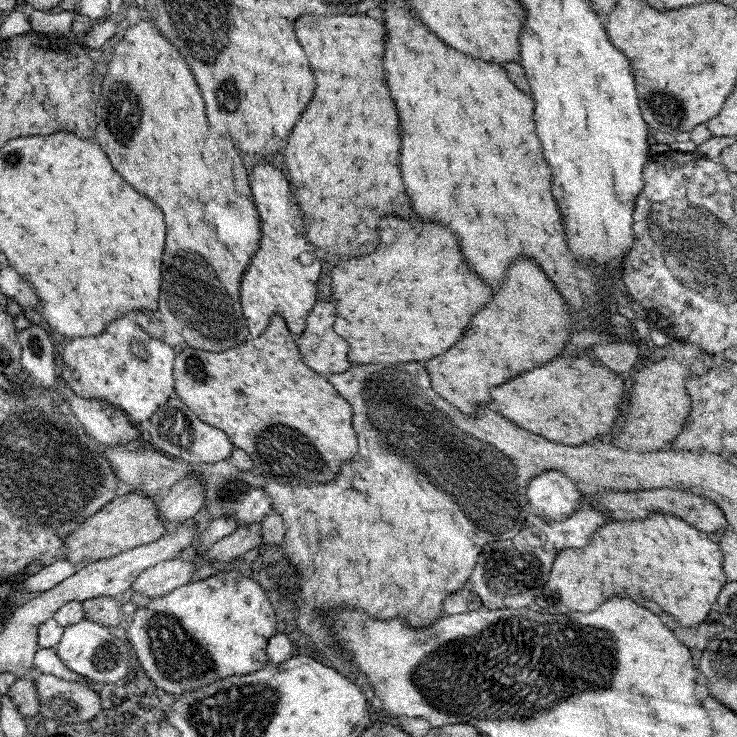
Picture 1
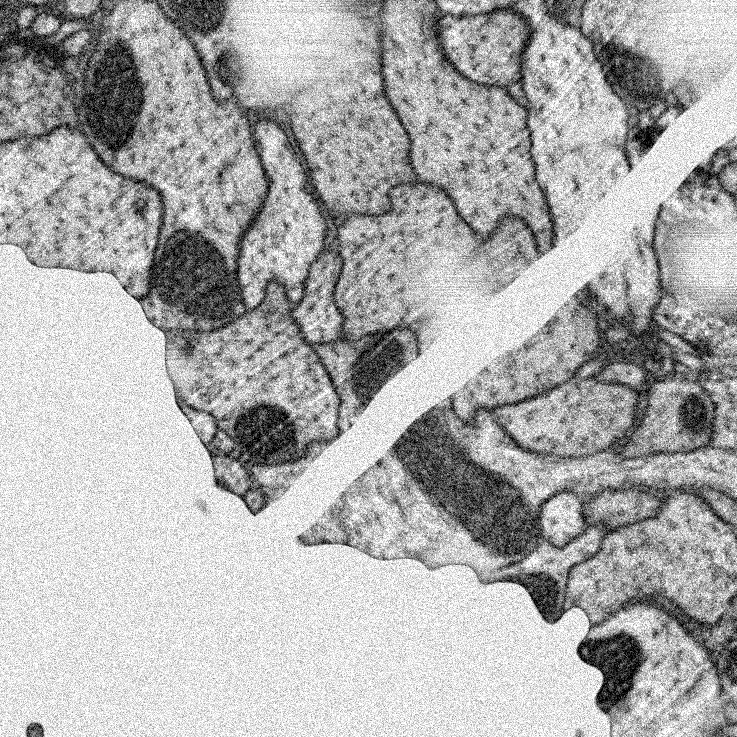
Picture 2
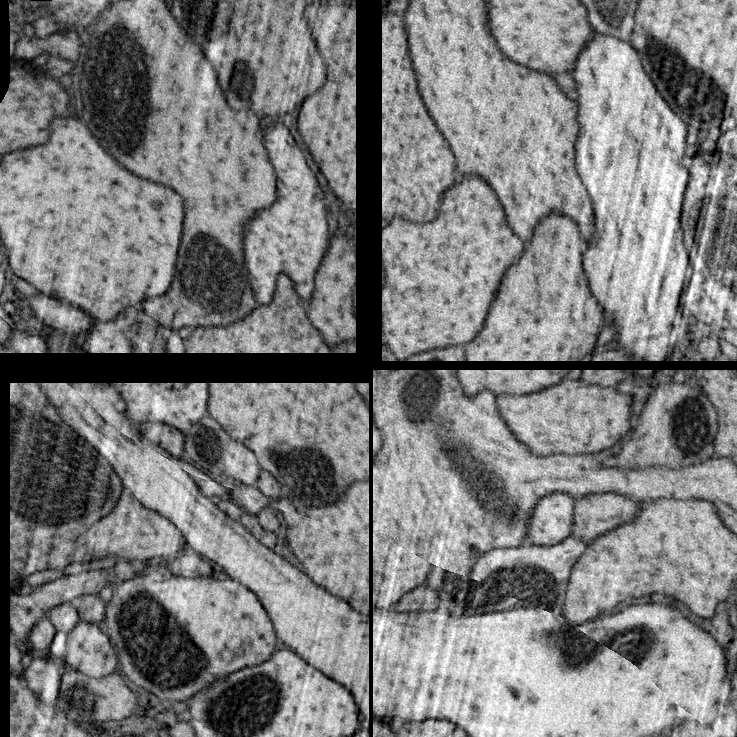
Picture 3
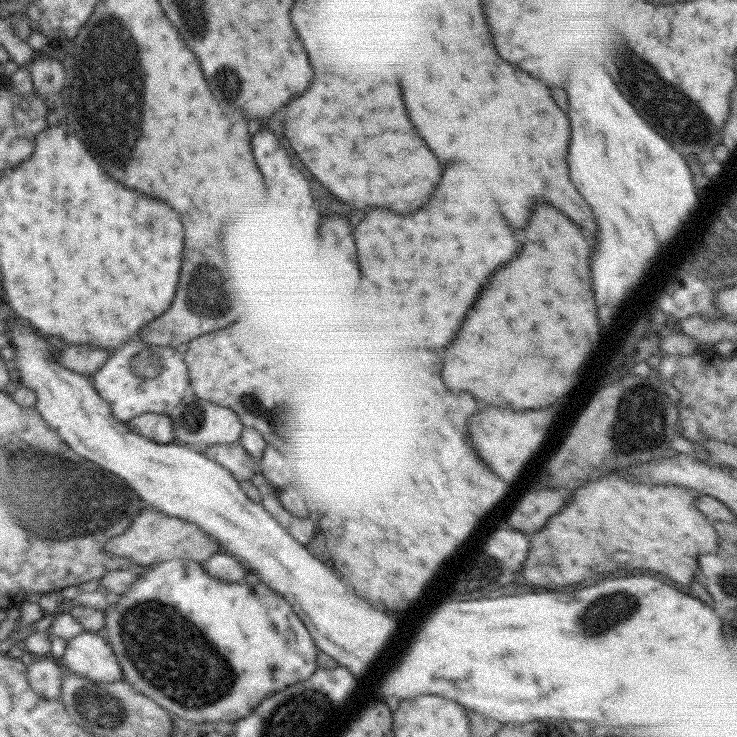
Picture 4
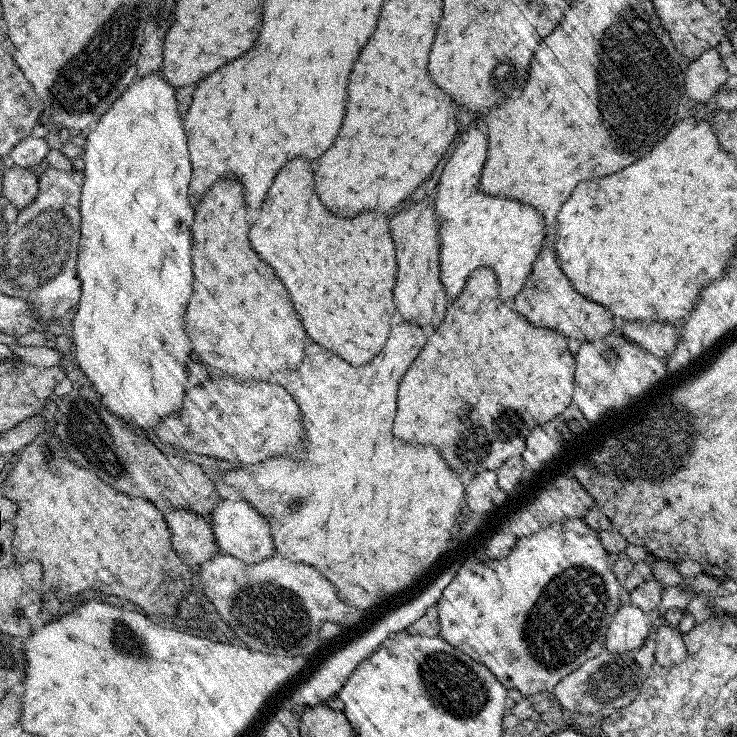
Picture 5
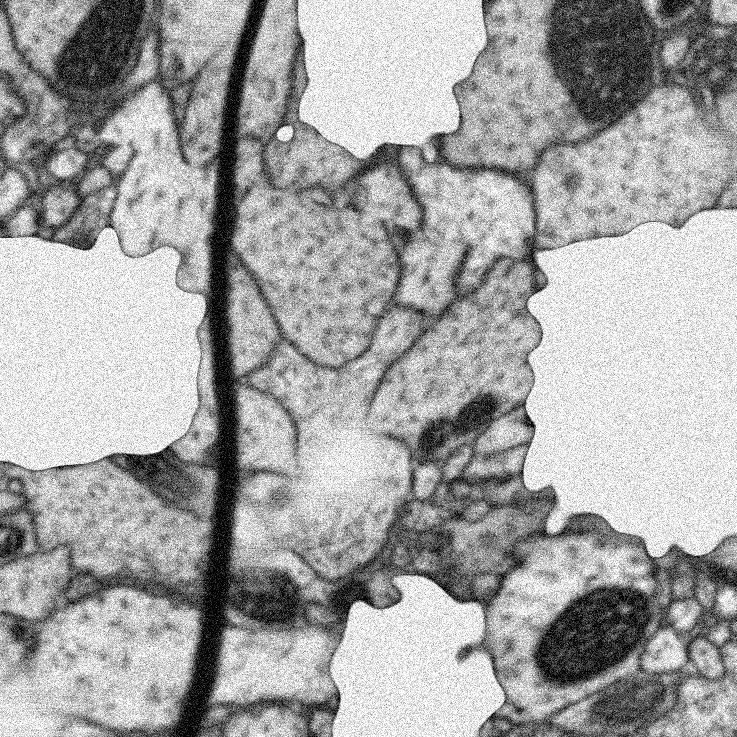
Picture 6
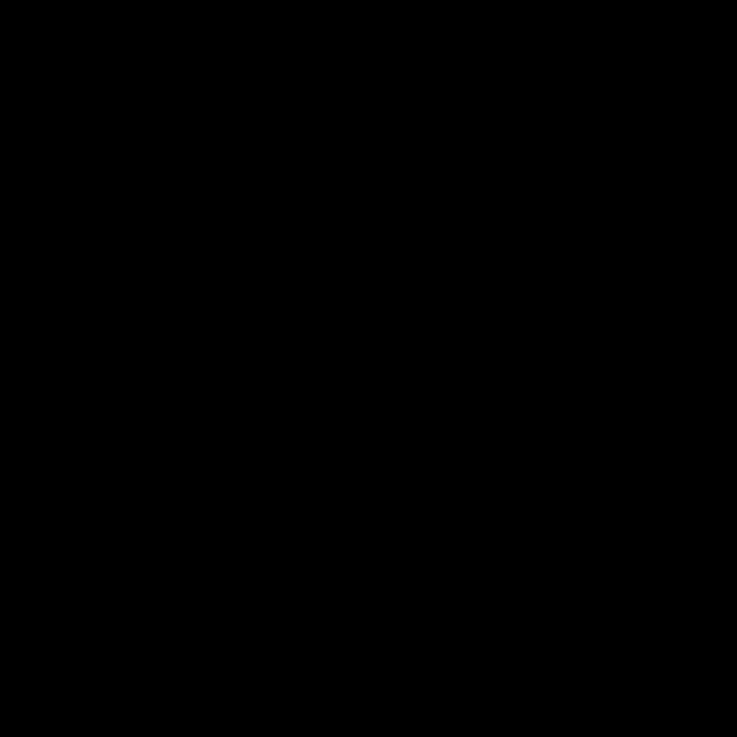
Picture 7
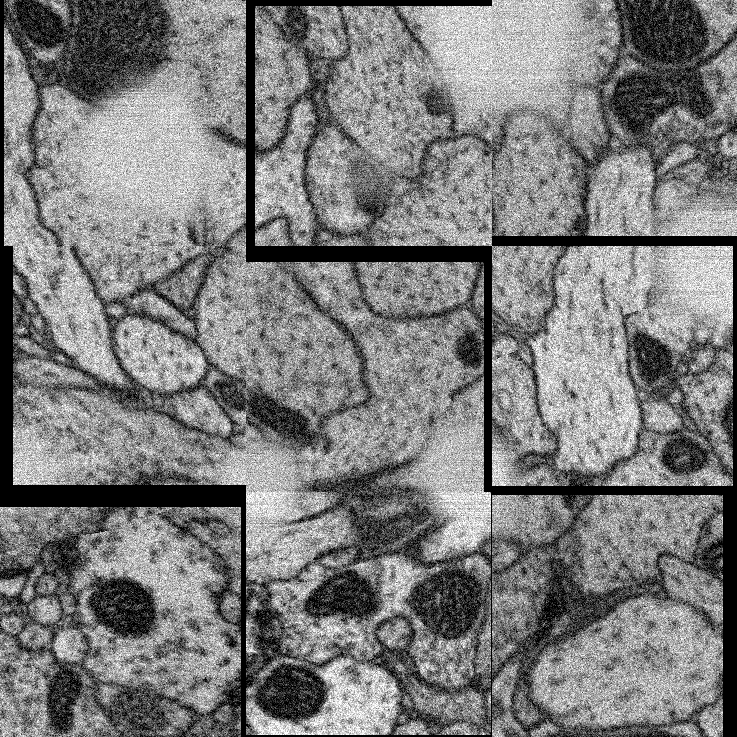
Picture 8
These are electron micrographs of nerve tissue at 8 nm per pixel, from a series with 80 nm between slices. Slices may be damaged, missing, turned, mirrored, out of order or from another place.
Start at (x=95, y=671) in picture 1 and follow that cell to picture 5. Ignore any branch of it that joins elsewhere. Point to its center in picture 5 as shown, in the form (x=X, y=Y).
(x=630, y=627)

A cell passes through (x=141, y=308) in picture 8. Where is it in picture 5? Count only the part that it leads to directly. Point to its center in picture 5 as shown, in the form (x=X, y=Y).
(x=659, y=339)

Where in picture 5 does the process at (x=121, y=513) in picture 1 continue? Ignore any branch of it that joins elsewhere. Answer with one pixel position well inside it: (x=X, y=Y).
(x=564, y=498)

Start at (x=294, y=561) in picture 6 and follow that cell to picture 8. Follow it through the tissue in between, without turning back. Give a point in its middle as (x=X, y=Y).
(x=328, y=613)

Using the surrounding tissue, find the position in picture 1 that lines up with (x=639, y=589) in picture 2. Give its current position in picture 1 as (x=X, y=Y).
(x=621, y=581)

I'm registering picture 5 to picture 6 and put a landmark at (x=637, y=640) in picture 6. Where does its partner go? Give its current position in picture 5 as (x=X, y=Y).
(x=601, y=620)

